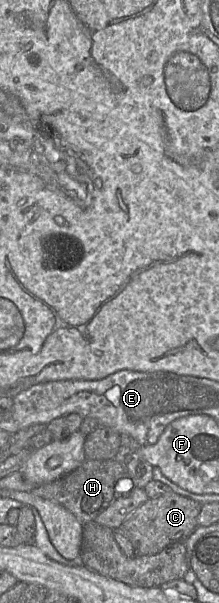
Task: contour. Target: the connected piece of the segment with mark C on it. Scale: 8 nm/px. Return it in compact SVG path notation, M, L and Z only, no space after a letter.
M170 491L158 498L149 498L131 513L120 529L133 543L139 555L155 555L175 542L184 542L198 527L201 504Z

